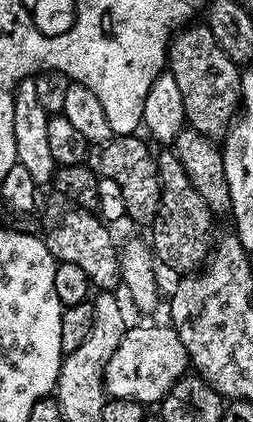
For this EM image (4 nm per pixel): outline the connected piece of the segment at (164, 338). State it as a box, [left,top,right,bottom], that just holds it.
[104,325,190,405]

